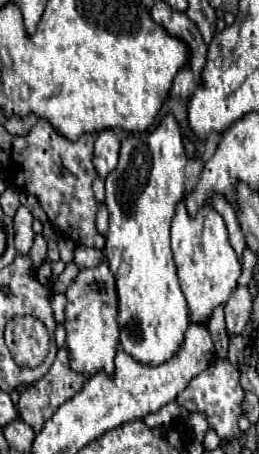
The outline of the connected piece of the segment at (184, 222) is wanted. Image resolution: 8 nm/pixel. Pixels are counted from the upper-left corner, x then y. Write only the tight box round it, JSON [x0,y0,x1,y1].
[171,201,241,325]

